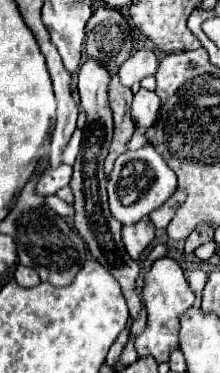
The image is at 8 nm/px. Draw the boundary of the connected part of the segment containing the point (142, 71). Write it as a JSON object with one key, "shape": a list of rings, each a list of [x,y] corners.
{"shape":[[[139,49],[137,53],[133,53],[119,69],[119,79],[125,87],[131,87],[133,83],[139,83],[141,79],[155,75],[159,67],[159,61],[155,57],[153,51],[147,49]]]}

